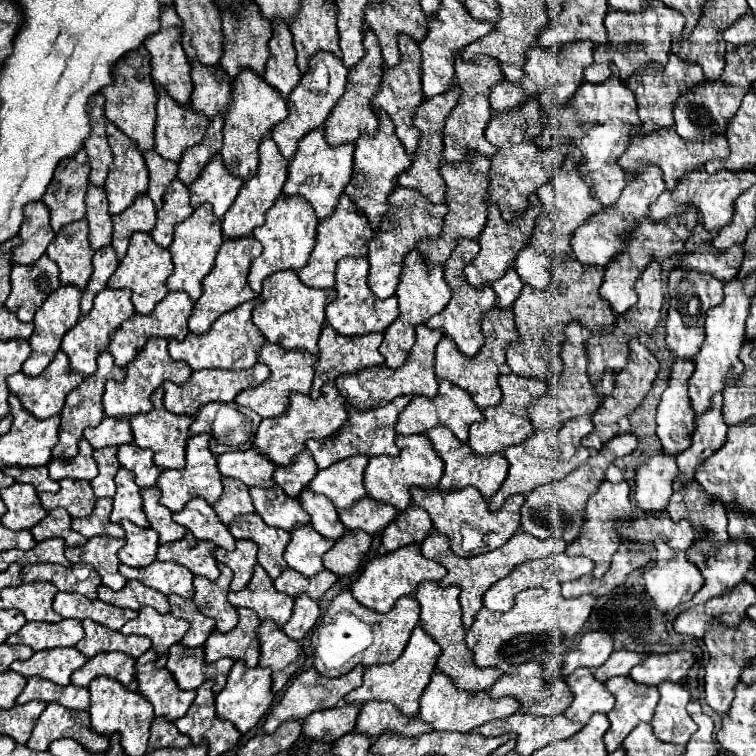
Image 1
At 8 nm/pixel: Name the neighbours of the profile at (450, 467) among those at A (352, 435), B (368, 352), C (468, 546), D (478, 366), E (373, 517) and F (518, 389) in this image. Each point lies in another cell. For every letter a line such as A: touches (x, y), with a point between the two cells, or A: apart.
A: apart
B: apart
C: touches (461, 488)
D: apart
E: apart
F: touches (480, 455)

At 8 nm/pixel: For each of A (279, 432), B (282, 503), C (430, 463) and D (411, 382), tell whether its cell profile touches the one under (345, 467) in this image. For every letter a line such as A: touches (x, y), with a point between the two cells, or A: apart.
A: apart
B: apart
C: touches (363, 477)
D: apart

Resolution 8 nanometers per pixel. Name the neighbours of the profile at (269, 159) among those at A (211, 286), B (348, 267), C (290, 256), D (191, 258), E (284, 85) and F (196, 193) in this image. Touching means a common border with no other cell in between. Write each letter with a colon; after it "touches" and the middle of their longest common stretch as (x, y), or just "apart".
A: touches (238, 238)
B: apart
C: touches (265, 214)
D: touches (221, 229)
E: apart
F: touches (233, 201)

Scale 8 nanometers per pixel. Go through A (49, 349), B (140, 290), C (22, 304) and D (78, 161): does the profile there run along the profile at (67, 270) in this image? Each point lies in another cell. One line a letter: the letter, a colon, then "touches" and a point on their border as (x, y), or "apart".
A: touches (73, 285)
B: apart
C: touches (57, 267)
D: touches (69, 223)

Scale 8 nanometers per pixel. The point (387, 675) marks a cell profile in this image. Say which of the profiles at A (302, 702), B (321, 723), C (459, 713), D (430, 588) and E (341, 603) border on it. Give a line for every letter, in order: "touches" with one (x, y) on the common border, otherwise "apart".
A: touches (356, 687)
B: touches (351, 703)
C: touches (423, 692)
D: touches (433, 641)
E: touches (399, 656)

